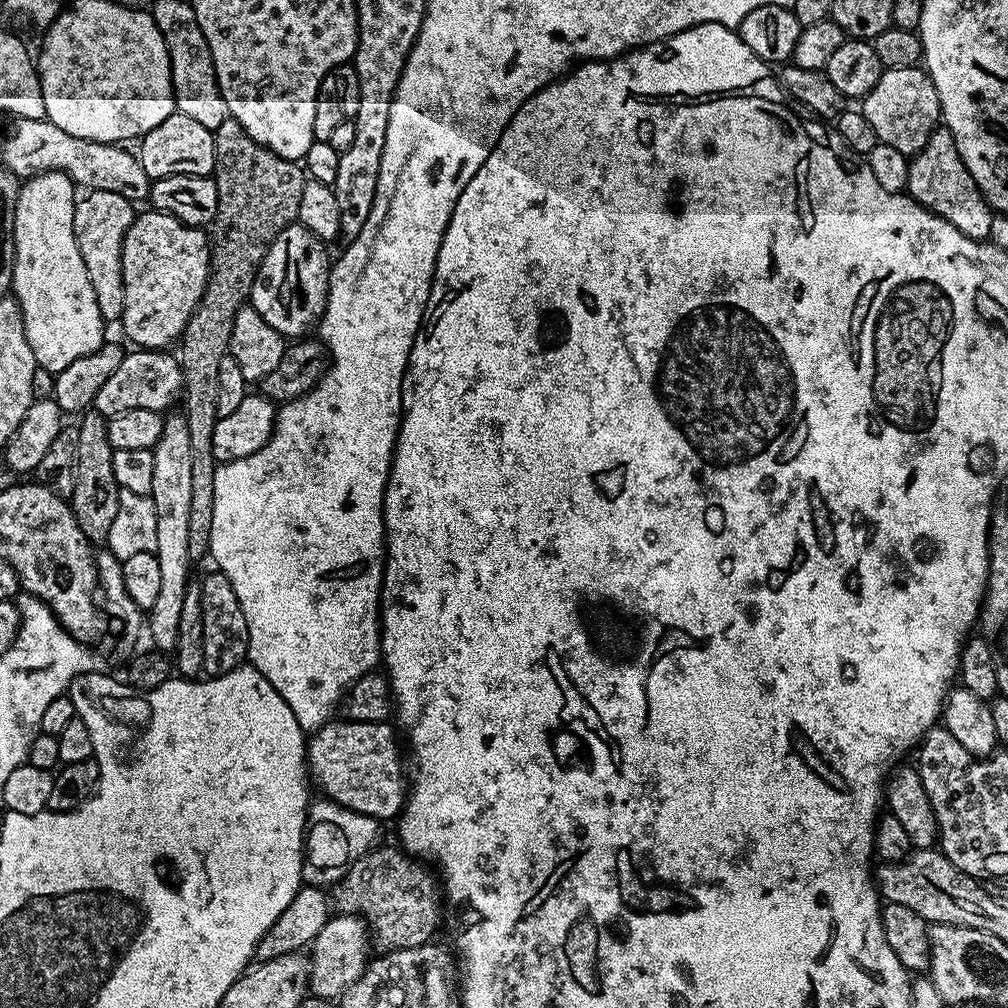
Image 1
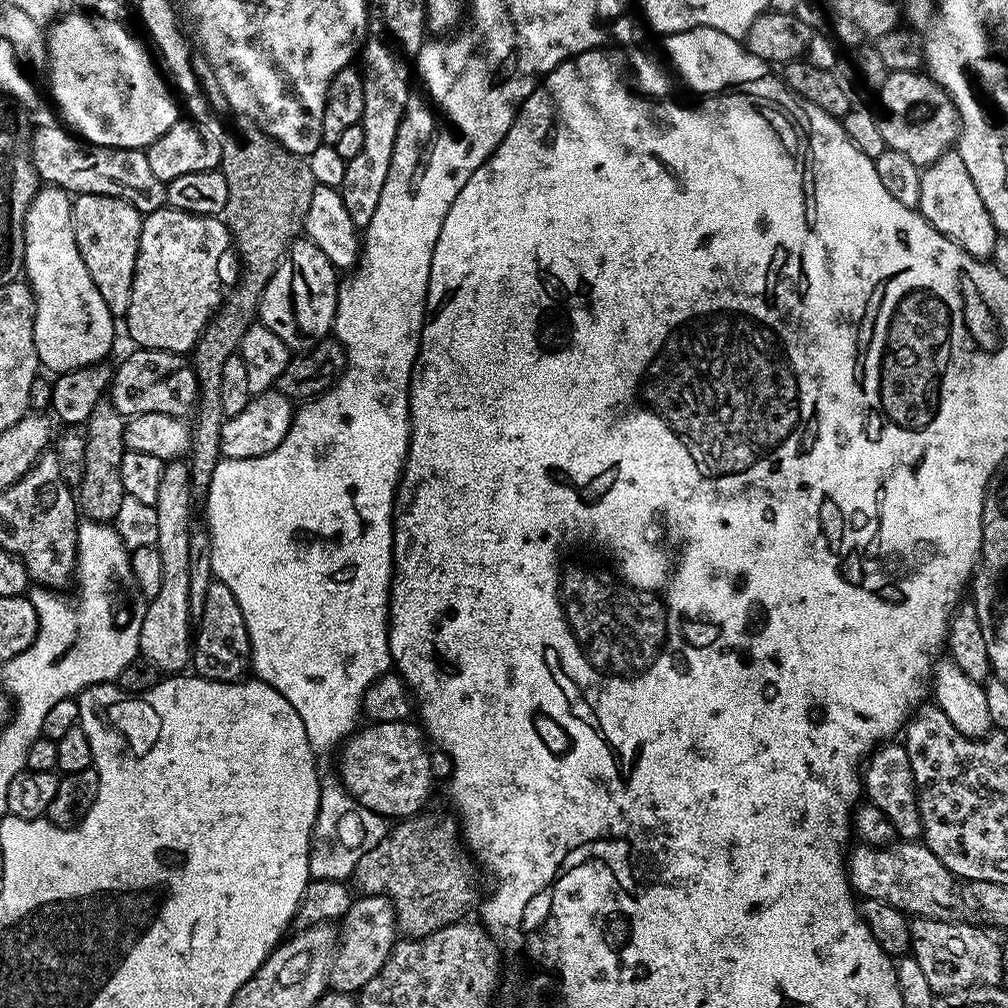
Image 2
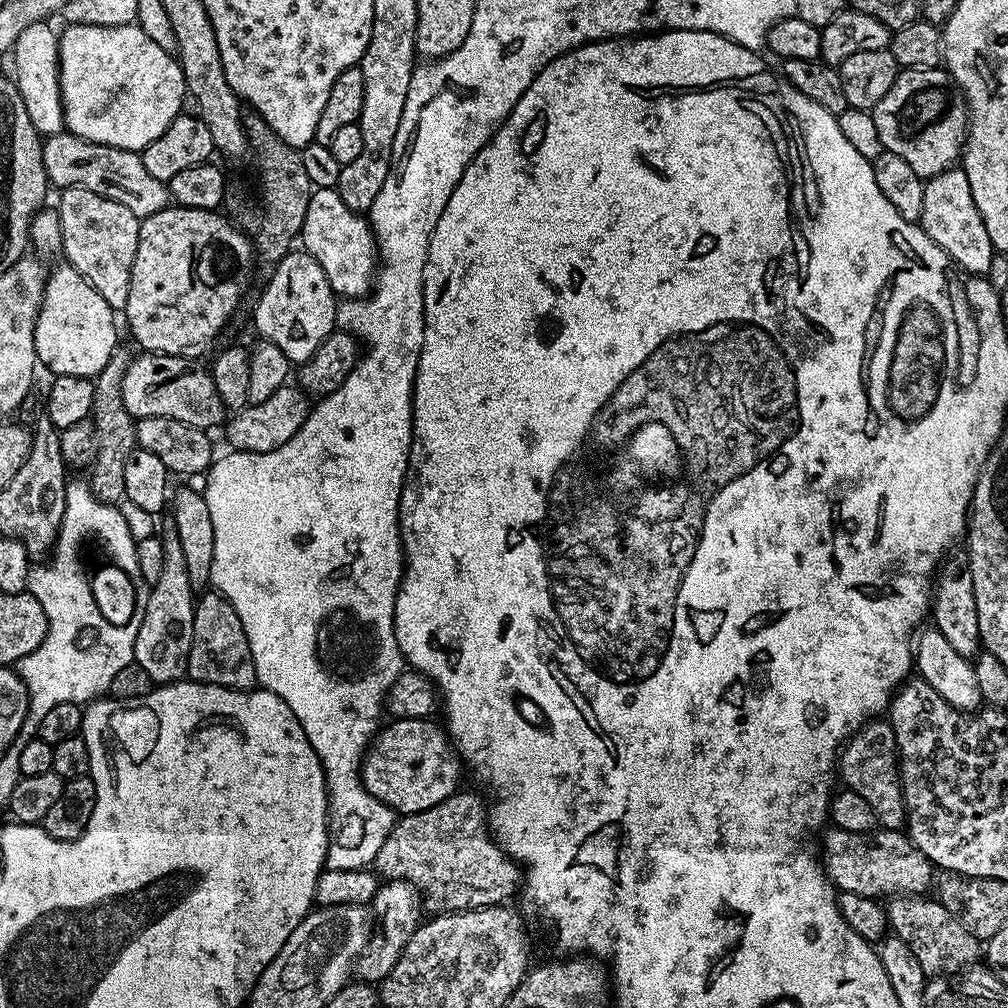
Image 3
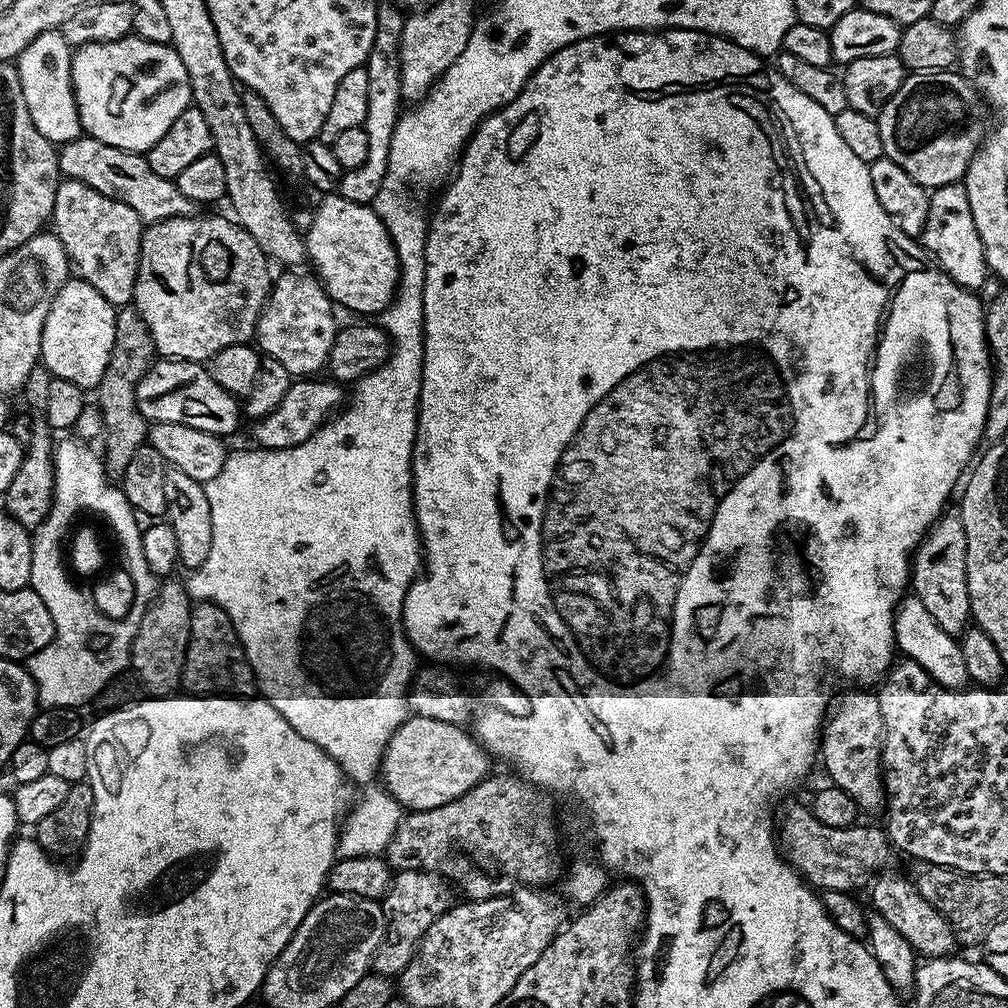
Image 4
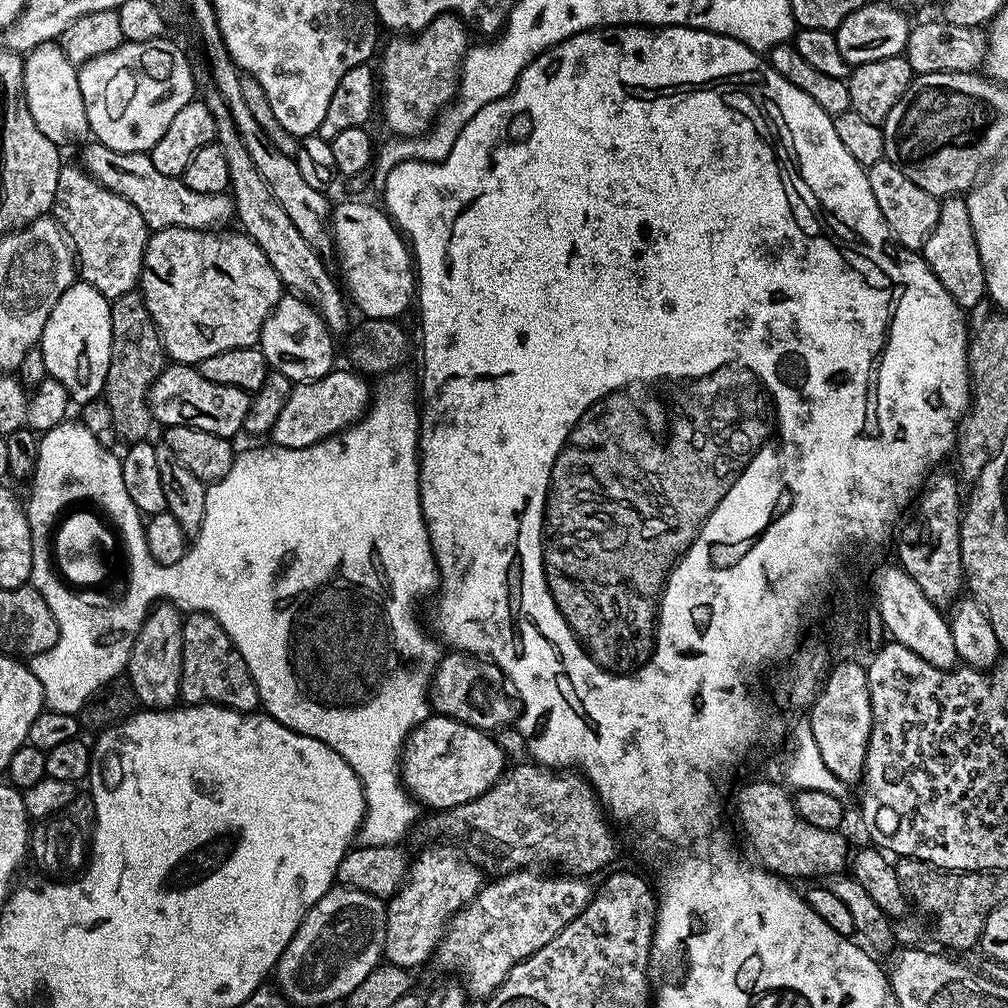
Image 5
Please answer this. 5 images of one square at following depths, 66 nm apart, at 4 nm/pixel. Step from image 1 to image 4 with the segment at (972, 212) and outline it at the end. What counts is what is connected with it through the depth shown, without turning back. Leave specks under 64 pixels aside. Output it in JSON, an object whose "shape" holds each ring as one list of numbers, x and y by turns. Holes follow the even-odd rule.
{"shape":[[963,183,947,184,941,188,931,189,922,243,940,265,941,270,960,287,980,290,984,279,989,279,990,273,984,257,982,238,978,238,978,230,974,226,974,214,970,214,970,198,966,198]]}

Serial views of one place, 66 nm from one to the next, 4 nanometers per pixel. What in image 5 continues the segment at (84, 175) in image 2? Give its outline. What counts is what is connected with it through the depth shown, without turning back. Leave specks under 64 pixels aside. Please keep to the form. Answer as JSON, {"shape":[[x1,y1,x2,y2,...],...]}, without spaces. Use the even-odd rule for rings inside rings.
{"shape":[[99,142,83,145,82,168,108,191,121,195,142,214,149,229,193,228,199,232,220,230,234,220,234,205,231,195,198,194,190,190,178,176,167,176,154,167,151,155,146,152,119,152]]}

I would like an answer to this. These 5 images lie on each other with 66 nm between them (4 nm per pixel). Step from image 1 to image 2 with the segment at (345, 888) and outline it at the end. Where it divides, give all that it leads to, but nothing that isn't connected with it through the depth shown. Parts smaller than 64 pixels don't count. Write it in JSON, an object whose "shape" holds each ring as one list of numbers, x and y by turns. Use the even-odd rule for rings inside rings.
{"shape":[[427,812,401,819,397,823,400,825,397,828,393,827,386,839,378,842,378,846,374,846,374,850,358,858,356,869,351,875,351,879,356,880,355,887,361,888,359,890,361,893,386,896,391,900,396,911,397,929,408,938,434,934,434,930,442,930,447,924,463,921,464,911,472,903,473,905,477,903,475,872,477,869,474,867,473,857,462,850,462,833,457,817,452,814,447,816,444,812]]}

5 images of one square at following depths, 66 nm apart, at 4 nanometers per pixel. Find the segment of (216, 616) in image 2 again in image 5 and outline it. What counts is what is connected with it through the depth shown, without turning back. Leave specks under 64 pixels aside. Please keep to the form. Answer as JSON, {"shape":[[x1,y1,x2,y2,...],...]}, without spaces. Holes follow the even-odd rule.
{"shape":[[190,612,182,626,182,678,180,700,190,704,220,704,235,712,254,712,261,707,258,686,230,634,210,614]]}

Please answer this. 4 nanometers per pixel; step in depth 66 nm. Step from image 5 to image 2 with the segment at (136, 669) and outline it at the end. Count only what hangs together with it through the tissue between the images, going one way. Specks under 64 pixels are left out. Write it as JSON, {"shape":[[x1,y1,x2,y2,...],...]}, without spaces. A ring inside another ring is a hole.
{"shape":[[180,458,165,463,162,482,158,485,158,502,155,505,158,514,156,549,162,558,162,586,158,594,154,594,147,601,140,631,140,656,164,674,183,673,189,667,192,658,194,621,190,614,190,534,194,531,194,524,188,521,192,516,192,500,194,501,194,493,189,465]]}

